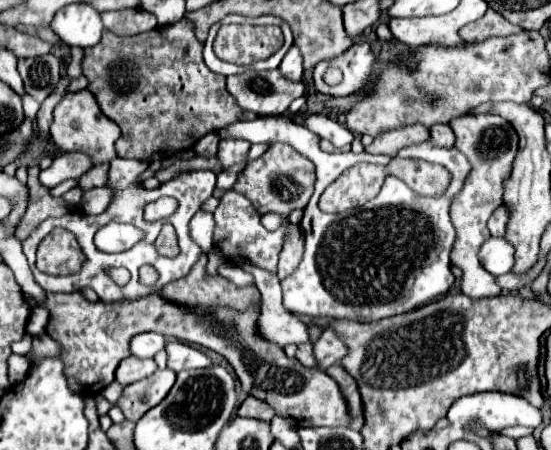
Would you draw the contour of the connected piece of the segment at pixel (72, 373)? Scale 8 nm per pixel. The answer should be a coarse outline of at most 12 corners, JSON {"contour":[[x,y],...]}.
{"contour":[[46,293],[68,387],[100,395],[156,331],[220,353],[300,427],[346,427],[336,381],[256,335],[256,311]]}

